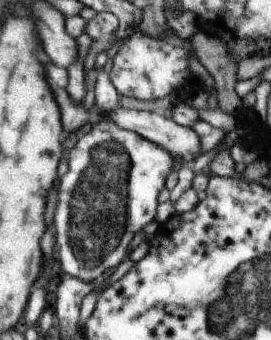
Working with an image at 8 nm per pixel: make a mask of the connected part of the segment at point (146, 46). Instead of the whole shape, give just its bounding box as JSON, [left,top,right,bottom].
[110,27,193,101]

